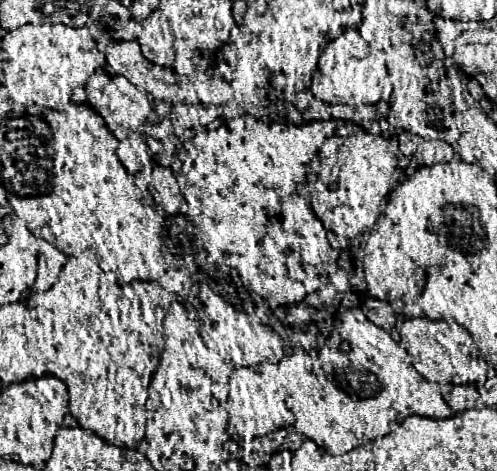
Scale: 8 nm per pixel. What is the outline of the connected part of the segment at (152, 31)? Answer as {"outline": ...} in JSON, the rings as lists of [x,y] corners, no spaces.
{"outline":[[[160,9],[152,11],[152,15],[142,21],[142,33],[138,35],[138,43],[142,47],[142,55],[148,61],[162,67],[174,65],[174,39],[168,19],[164,19],[164,13]]]}

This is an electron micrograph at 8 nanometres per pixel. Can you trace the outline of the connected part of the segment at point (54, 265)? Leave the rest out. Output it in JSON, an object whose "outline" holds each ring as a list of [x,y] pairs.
{"outline":[[[42,241],[40,243],[40,253],[38,253],[38,275],[36,275],[30,291],[38,293],[38,291],[48,289],[58,279],[64,263],[66,263],[64,253],[60,249],[56,249],[54,245]]]}

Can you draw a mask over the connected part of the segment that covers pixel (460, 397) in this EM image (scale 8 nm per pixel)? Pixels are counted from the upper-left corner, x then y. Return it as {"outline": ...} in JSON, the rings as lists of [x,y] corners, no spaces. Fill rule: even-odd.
{"outline":[[[448,383],[448,385],[442,385],[440,395],[444,397],[452,413],[466,411],[468,407],[474,407],[478,401],[474,385],[450,385]]]}

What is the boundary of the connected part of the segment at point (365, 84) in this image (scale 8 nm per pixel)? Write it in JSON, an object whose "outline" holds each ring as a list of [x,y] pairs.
{"outline":[[[346,29],[332,39],[318,57],[318,67],[312,75],[310,93],[326,103],[350,103],[350,105],[376,105],[382,99],[390,99],[392,81],[386,71],[386,55],[370,47],[358,29]]]}

